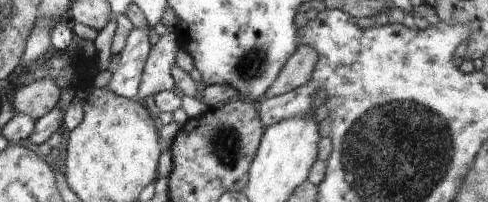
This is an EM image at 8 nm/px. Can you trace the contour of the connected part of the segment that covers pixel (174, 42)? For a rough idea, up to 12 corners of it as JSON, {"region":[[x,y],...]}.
{"region":[[177,32],[150,48],[134,100],[176,89]]}

